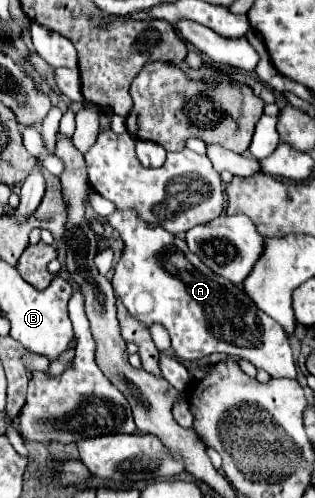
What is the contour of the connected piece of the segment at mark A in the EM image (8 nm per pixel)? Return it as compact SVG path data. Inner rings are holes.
M120 210L109 215L108 222L114 230L118 230L124 242L122 256L114 266L112 276L114 294L140 324L144 324L146 328L150 328L152 324L162 324L168 330L176 358L198 360L202 356L222 352L230 358L250 360L256 368L264 368L272 378L296 378L296 364L286 332L278 322L258 310L254 302L240 290L240 286L208 270L208 266L204 266L204 262L200 262L200 258L196 258L196 254L188 250L188 244L182 238L172 236L160 226L144 222L136 214L136 210Z

